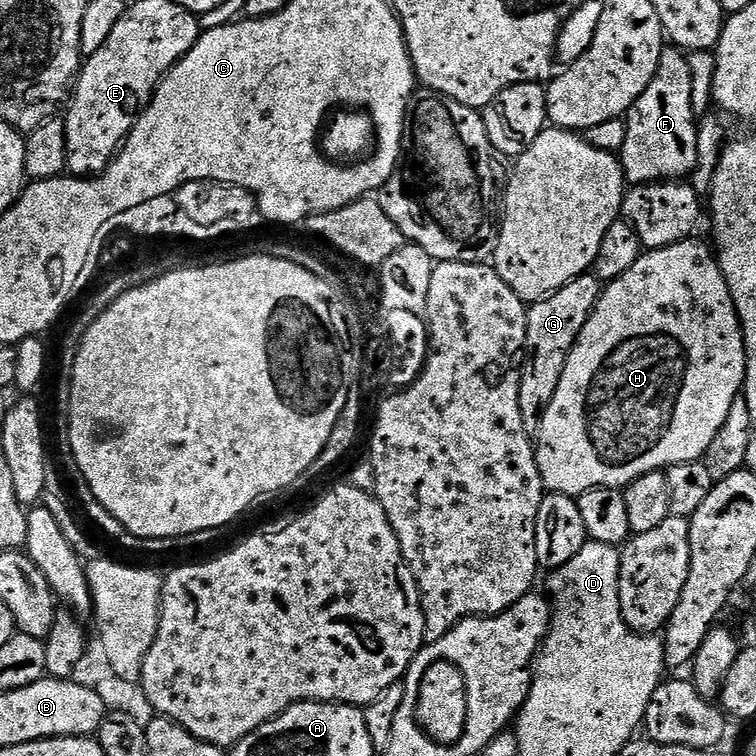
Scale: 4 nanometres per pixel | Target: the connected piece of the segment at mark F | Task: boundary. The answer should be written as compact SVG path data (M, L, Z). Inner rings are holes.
M675 46L665 47L656 77L634 102L626 117L626 142L618 153L629 185L683 181L695 173L698 158L698 117L691 108L691 72L688 56Z

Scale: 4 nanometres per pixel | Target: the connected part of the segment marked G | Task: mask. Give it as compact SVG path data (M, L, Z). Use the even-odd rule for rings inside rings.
M585 274L574 278L562 290L545 300L528 308L528 349L520 377L518 390L518 406L522 410L524 428L530 434L540 431L540 423L554 402L554 393L558 391L558 382L562 382L562 370L566 366L566 358L576 345L578 334L582 334L582 326L590 318L592 309L600 300L602 282L595 274Z

